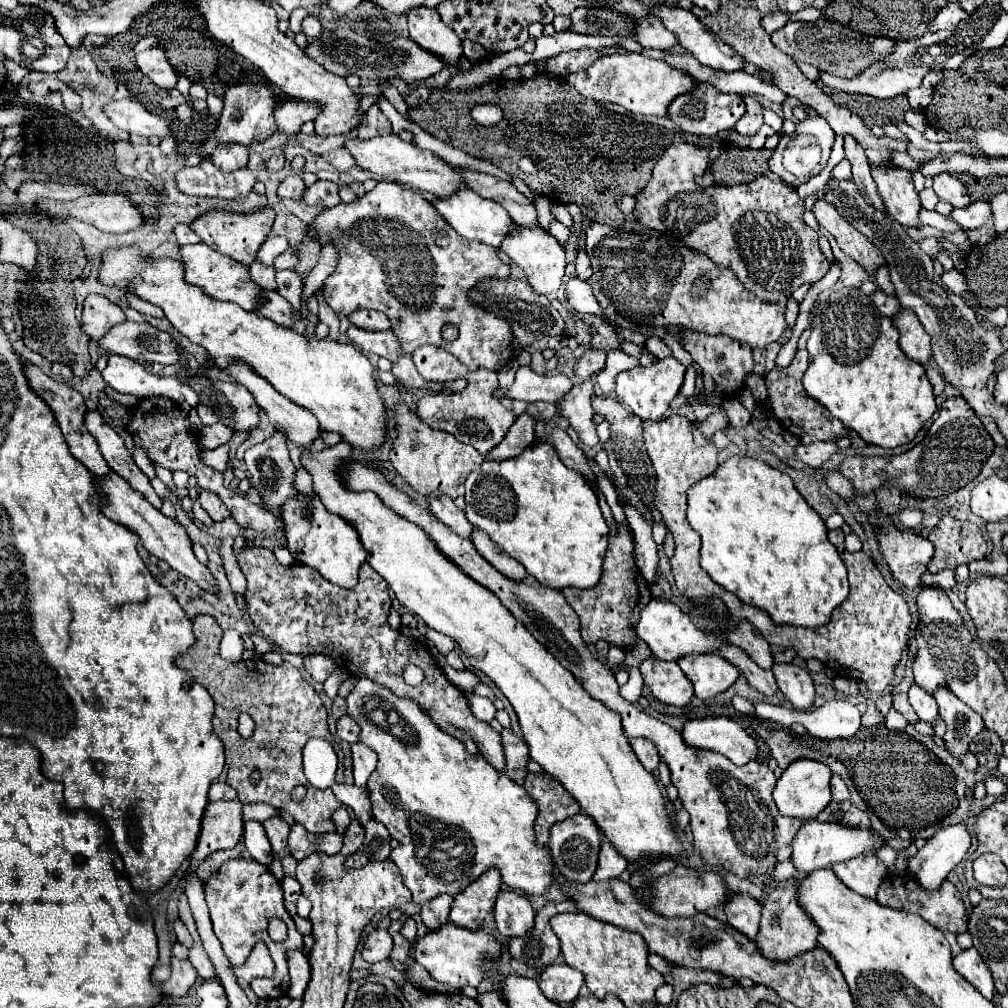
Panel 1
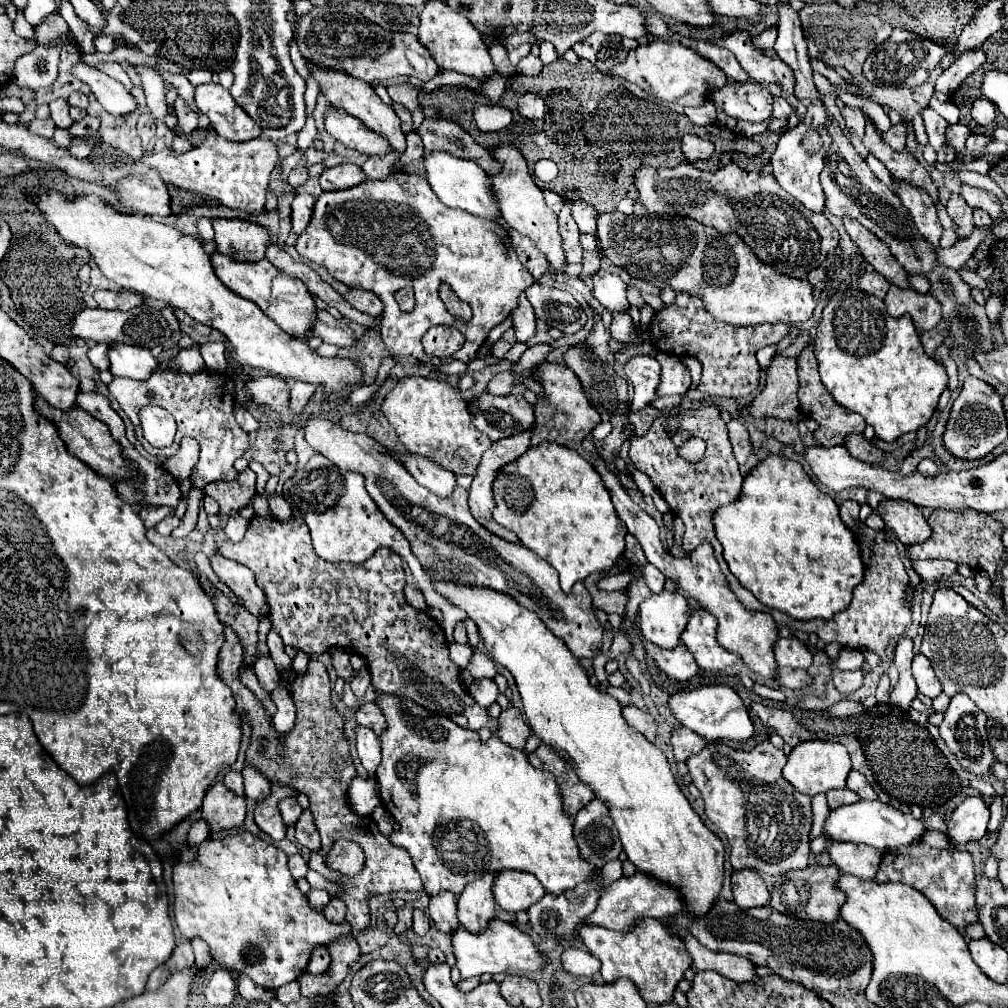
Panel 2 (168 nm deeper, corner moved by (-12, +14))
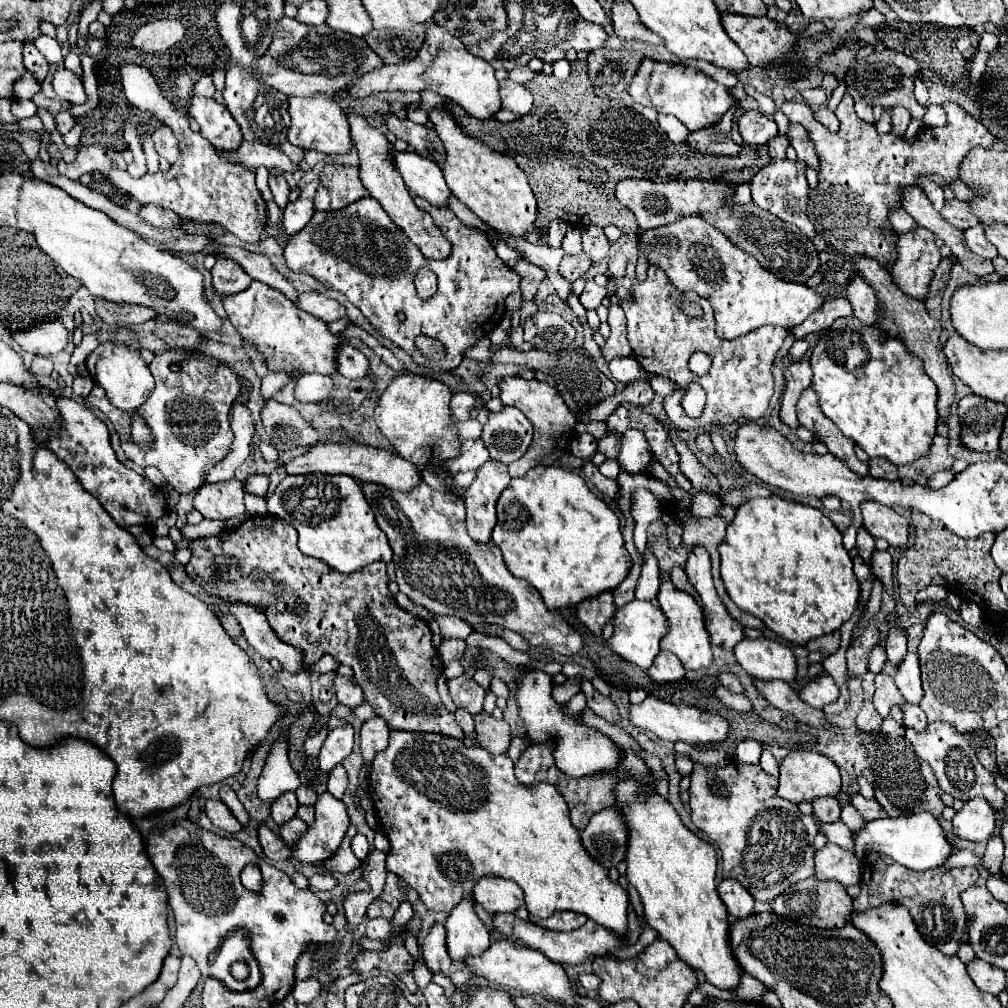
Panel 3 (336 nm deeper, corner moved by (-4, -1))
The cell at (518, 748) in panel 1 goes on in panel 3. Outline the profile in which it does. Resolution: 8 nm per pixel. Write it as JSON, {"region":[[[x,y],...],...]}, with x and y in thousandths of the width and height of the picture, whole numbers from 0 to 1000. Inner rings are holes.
{"region":[[[476,705],[468,713],[470,713],[470,725],[472,725],[474,739],[478,739],[488,749],[498,749],[504,745],[508,729],[506,729],[506,721],[502,715],[490,713],[482,705]]]}

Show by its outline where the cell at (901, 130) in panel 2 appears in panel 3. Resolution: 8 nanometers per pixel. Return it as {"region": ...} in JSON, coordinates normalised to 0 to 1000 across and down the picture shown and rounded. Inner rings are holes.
{"region":[[[837,94],[831,104],[831,132],[819,130],[819,126],[808,118],[806,108],[800,102],[786,100],[776,104],[778,114],[788,122],[798,124],[810,146],[810,154],[813,158],[812,188],[804,188],[800,213],[808,221],[812,235],[827,245],[827,249],[839,255],[863,255],[875,265],[883,265],[891,257],[891,231],[883,225],[881,213],[895,205],[897,189],[903,184],[911,186],[913,176],[927,172],[937,178],[937,184],[933,184],[937,195],[946,197],[944,182],[952,178],[950,166],[954,164],[954,158],[970,144],[982,146],[986,136],[950,102],[937,102],[935,106],[938,110],[937,126],[915,126],[907,138],[899,138],[887,132],[873,134],[867,124],[851,118],[847,112],[847,98],[843,98],[843,94]]]}

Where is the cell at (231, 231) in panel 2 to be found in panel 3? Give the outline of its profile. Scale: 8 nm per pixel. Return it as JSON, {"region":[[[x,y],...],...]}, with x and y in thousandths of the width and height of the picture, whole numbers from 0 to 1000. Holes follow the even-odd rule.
{"region":[[[216,255],[214,263],[210,265],[210,283],[212,283],[212,289],[216,295],[234,293],[234,291],[246,287],[248,281],[250,281],[250,277],[248,277],[248,273],[244,273],[244,269],[240,269],[240,265],[236,265],[228,257]]]}

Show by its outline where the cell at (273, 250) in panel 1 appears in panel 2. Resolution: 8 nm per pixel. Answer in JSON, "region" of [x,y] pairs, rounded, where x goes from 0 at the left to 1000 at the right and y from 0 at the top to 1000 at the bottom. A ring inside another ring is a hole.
{"region":[[[294,192],[292,200],[290,200],[290,230],[292,232],[298,234],[300,228],[306,226],[312,200],[313,198],[308,192]]]}

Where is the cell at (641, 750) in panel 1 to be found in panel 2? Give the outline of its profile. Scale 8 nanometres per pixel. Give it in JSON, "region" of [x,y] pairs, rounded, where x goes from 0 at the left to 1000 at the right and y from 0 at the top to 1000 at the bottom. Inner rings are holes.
{"region":[[[619,700],[617,710],[621,712],[621,716],[627,722],[631,722],[635,728],[639,728],[645,736],[651,734],[651,716],[643,706],[639,706],[639,704],[631,702],[631,700]]]}

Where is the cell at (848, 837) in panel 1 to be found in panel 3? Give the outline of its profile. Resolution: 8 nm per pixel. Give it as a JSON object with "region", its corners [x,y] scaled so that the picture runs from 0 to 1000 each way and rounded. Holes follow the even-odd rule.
{"region":[[[921,805],[861,814],[855,824],[847,826],[847,836],[849,836],[849,848],[851,850],[857,850],[859,844],[867,842],[875,848],[885,850],[889,856],[893,856],[901,862],[907,862],[907,864],[919,864],[919,862],[935,860],[946,842],[938,830],[937,822],[933,820],[931,813]]]}

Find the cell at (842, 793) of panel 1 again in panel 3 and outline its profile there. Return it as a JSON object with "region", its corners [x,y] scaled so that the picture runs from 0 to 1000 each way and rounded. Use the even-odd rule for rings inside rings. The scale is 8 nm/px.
{"region":[[[845,789],[845,799],[851,803],[851,807],[859,814],[867,814],[867,813],[881,811],[881,807],[875,803],[875,799],[869,793],[859,793],[855,789]]]}

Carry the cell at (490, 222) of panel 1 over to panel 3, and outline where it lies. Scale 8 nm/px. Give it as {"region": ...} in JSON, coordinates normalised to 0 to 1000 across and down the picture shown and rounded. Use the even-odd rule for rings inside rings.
{"region":[[[389,148],[387,152],[389,152],[389,162],[391,162],[393,170],[399,174],[403,186],[411,193],[425,197],[433,205],[444,203],[446,188],[440,180],[438,168],[431,160],[419,156],[411,150]]]}

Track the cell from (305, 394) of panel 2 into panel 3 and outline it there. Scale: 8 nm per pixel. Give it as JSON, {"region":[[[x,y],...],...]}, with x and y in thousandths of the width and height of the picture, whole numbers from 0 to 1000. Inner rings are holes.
{"region":[[[306,370],[306,372],[298,372],[294,378],[294,396],[296,398],[319,398],[325,394],[325,390],[329,388],[329,376],[323,372],[315,372],[315,370]]]}

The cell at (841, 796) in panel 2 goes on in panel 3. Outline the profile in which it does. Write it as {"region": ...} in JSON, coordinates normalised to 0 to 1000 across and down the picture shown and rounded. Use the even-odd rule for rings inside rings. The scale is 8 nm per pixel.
{"region":[[[829,791],[808,793],[806,803],[808,803],[808,811],[815,816],[827,816],[833,813],[833,799],[831,799]]]}

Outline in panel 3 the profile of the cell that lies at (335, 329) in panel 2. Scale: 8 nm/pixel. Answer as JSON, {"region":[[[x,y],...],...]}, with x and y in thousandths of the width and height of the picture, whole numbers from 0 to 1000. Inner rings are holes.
{"region":[[[339,342],[335,346],[335,370],[345,376],[359,376],[367,370],[367,358],[359,348]]]}

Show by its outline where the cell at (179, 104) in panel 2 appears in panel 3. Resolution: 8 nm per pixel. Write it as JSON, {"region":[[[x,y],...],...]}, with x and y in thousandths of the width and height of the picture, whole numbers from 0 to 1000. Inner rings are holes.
{"region":[[[159,126],[155,132],[151,132],[151,140],[153,140],[155,152],[159,156],[163,156],[167,162],[173,162],[177,158],[177,154],[179,154],[177,138],[169,130],[169,126]]]}

